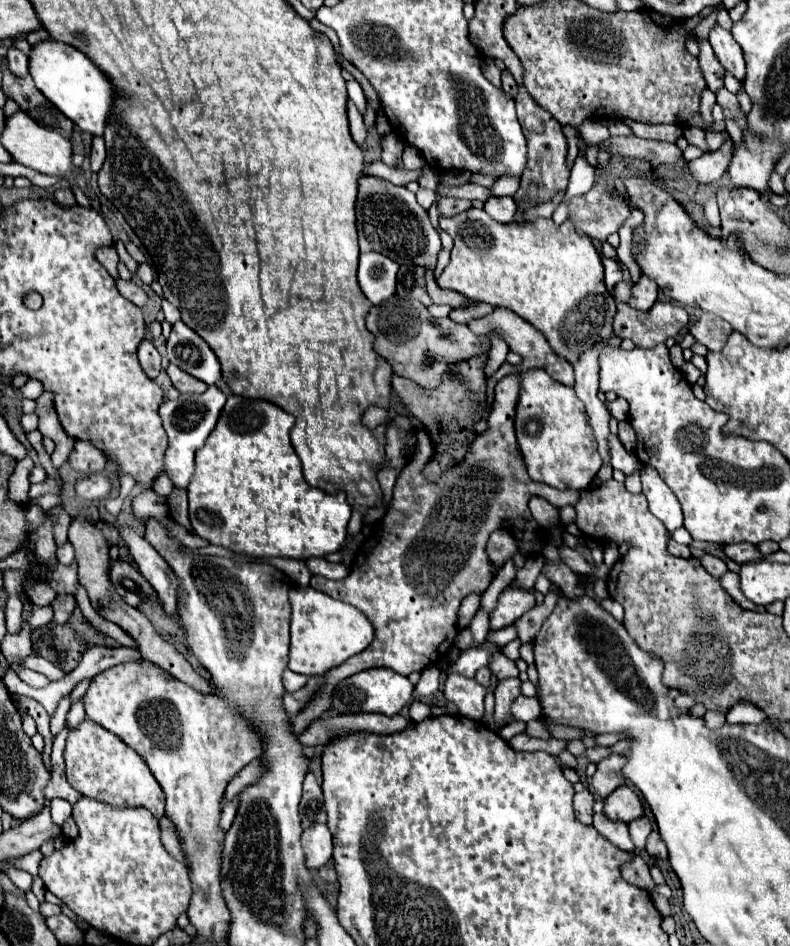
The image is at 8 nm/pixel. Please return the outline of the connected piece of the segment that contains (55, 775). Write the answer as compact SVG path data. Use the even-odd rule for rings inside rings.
M68 726L54 738L54 748L52 748L52 780L50 784L46 786L44 790L44 796L48 800L54 800L54 798L64 798L68 800L70 804L74 804L76 800L82 798L80 792L76 792L68 780L66 780L66 772L64 772L64 758L62 758L62 752L64 752L64 744L66 744L66 738L68 738Z

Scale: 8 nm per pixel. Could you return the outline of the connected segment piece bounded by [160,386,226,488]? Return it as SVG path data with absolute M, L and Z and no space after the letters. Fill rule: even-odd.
M208 386L202 394L180 394L178 400L166 400L160 406L160 418L168 434L168 450L164 456L164 466L168 478L176 488L186 488L194 474L194 452L206 442L210 432L216 428L220 410L226 404L226 394L218 386Z

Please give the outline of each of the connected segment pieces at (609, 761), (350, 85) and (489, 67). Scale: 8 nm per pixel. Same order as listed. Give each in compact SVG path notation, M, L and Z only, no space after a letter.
M610 754L598 764L596 774L592 776L592 788L600 798L606 798L618 786L624 784L624 778L620 776L622 766L624 766L624 756L620 754Z
M356 80L346 82L348 97L355 103L358 110L363 114L366 110L366 100L362 90L362 87Z
M484 58L484 62L482 62L482 72L484 72L484 76L496 86L496 88L502 88L502 82L500 82L500 70L496 68L496 64L494 64L494 60L492 58Z

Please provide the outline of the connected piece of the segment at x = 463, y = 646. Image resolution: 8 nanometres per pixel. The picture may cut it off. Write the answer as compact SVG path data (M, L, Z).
M466 628L466 630L460 630L460 632L458 632L458 636L456 636L456 640L454 640L454 644L456 644L461 651L472 648L472 646L474 646L474 638L472 638L472 632L470 632L470 628Z

